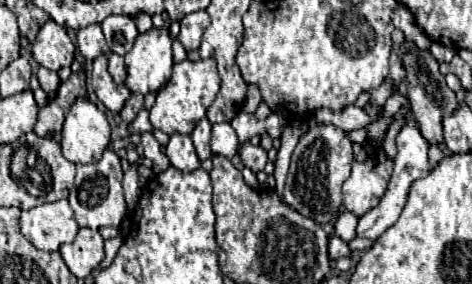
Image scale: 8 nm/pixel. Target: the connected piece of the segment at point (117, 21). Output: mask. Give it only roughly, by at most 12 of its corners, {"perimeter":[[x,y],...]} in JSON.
{"perimeter":[[130,16],[102,22],[106,44],[124,56],[138,36]]}

